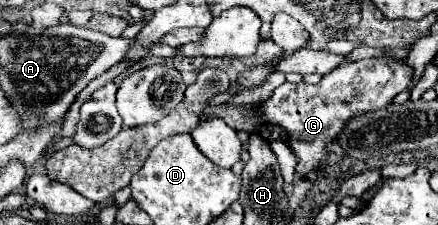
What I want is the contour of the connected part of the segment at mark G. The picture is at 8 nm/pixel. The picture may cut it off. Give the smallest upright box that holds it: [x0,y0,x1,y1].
[262,59,414,179]

